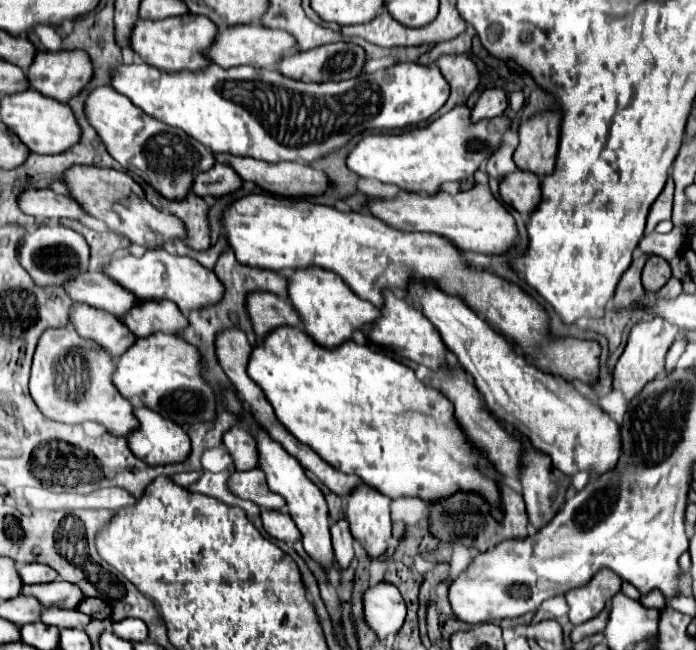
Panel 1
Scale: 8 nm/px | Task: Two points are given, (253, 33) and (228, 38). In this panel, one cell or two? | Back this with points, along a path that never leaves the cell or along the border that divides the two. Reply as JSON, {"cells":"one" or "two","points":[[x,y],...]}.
{"cells":"one","points":[[241,33]]}

